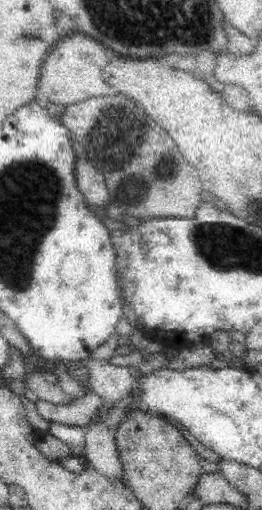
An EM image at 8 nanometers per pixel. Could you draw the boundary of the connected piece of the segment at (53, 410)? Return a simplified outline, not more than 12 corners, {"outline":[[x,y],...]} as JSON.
{"outline":[[89,390],[70,405],[38,400],[43,420],[85,429],[102,402]]}

